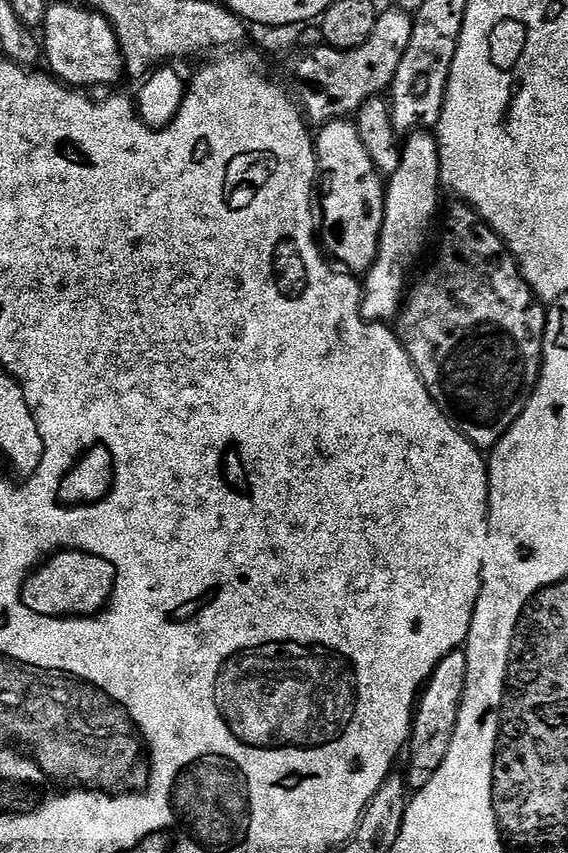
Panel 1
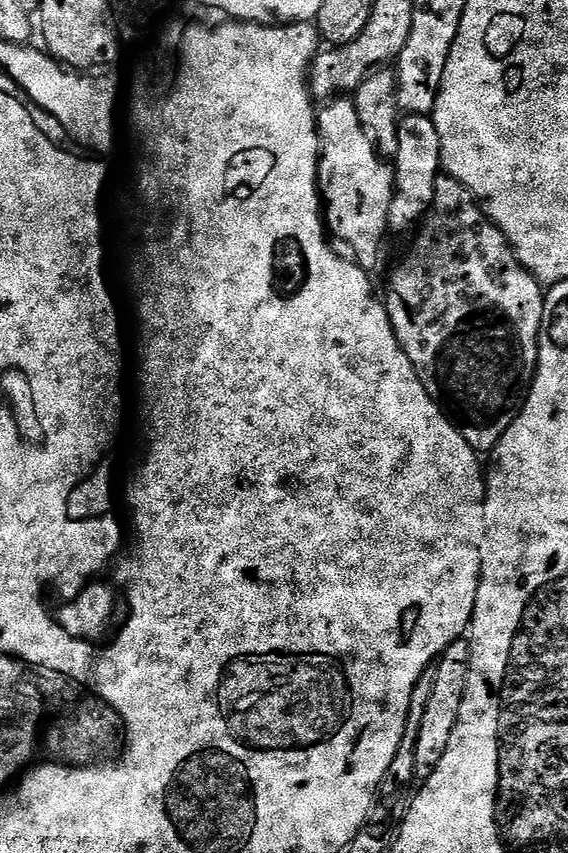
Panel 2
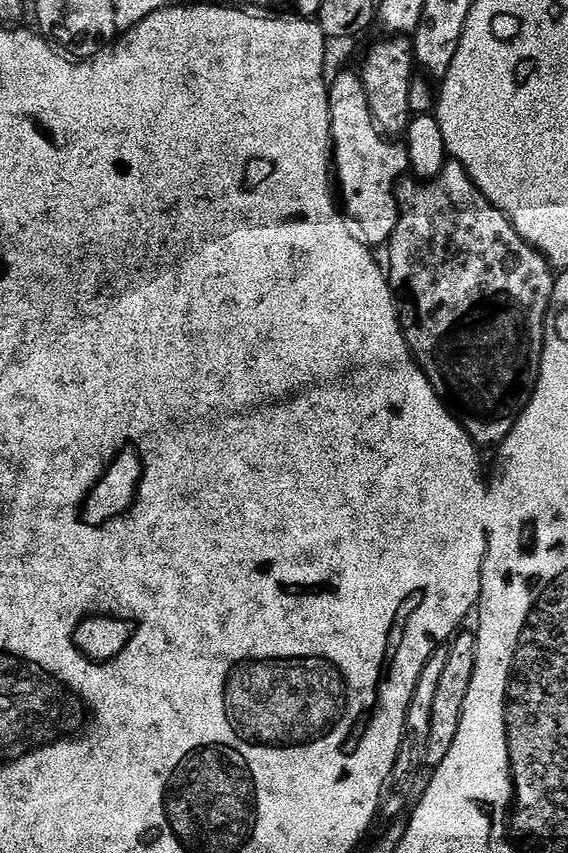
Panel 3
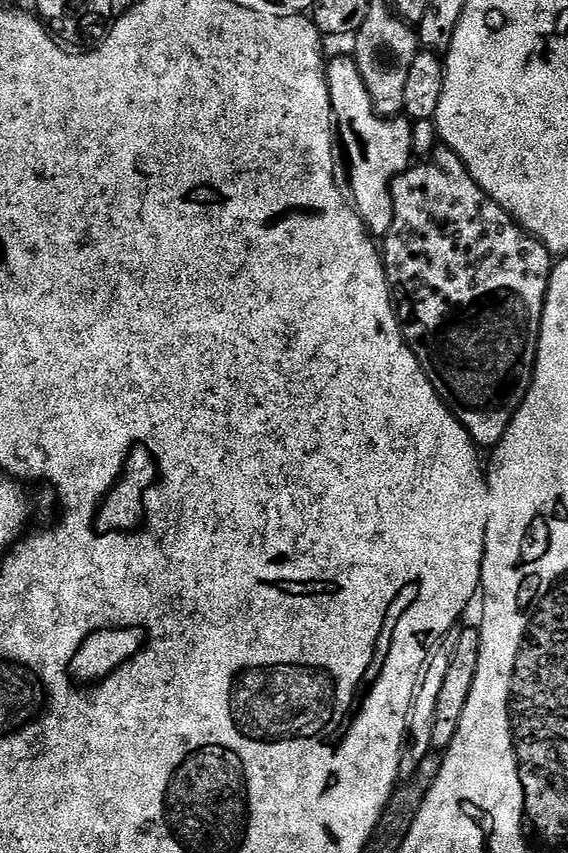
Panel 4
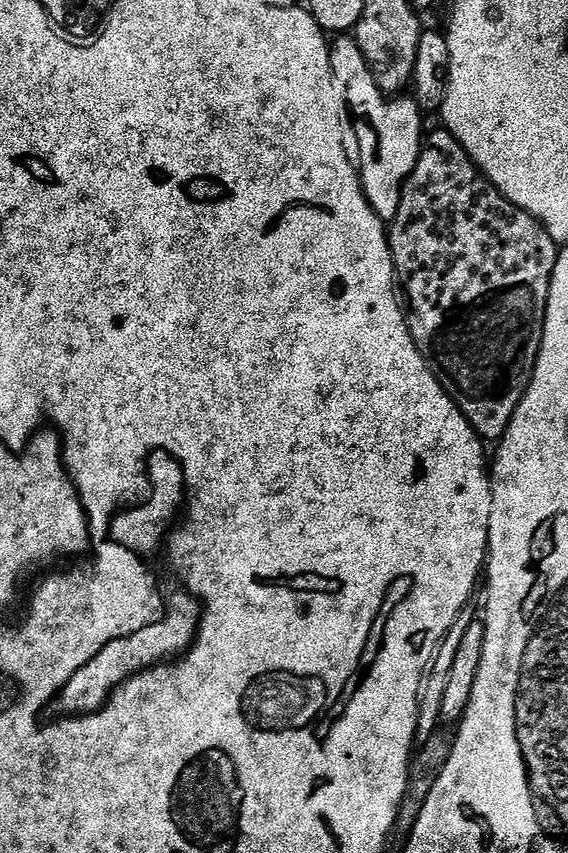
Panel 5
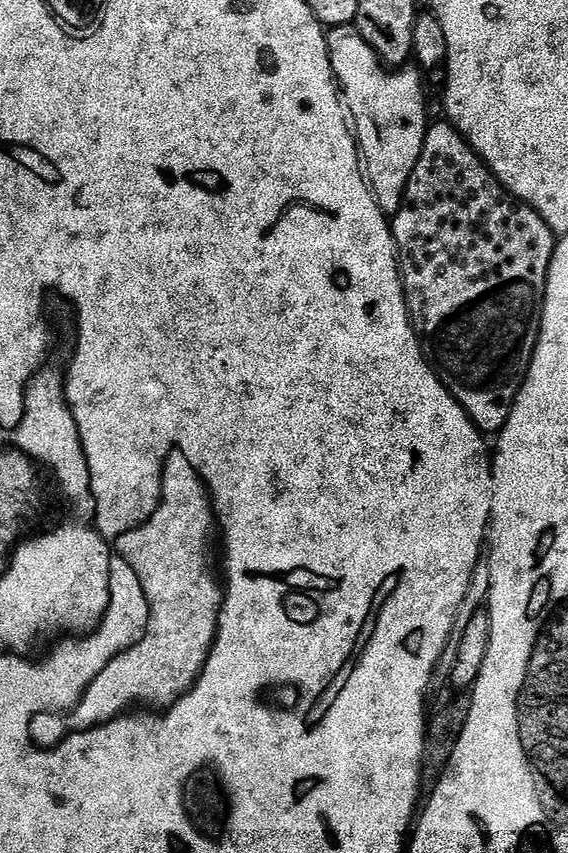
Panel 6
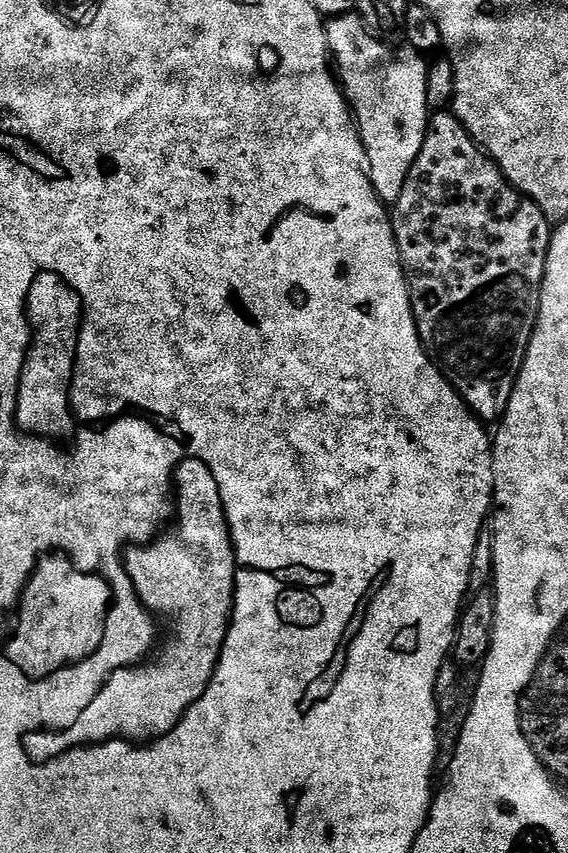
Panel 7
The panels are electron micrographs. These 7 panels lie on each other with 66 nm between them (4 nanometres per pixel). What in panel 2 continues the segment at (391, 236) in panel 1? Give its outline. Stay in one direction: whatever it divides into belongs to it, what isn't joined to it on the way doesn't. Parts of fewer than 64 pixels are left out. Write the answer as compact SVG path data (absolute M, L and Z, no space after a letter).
M401 115L398 126L398 154L394 157L396 193L392 199L388 219L389 229L393 233L404 232L408 227L411 229L424 219L424 213L432 204L436 183L442 175L441 158L442 141L438 138L438 126L434 126L431 115Z

